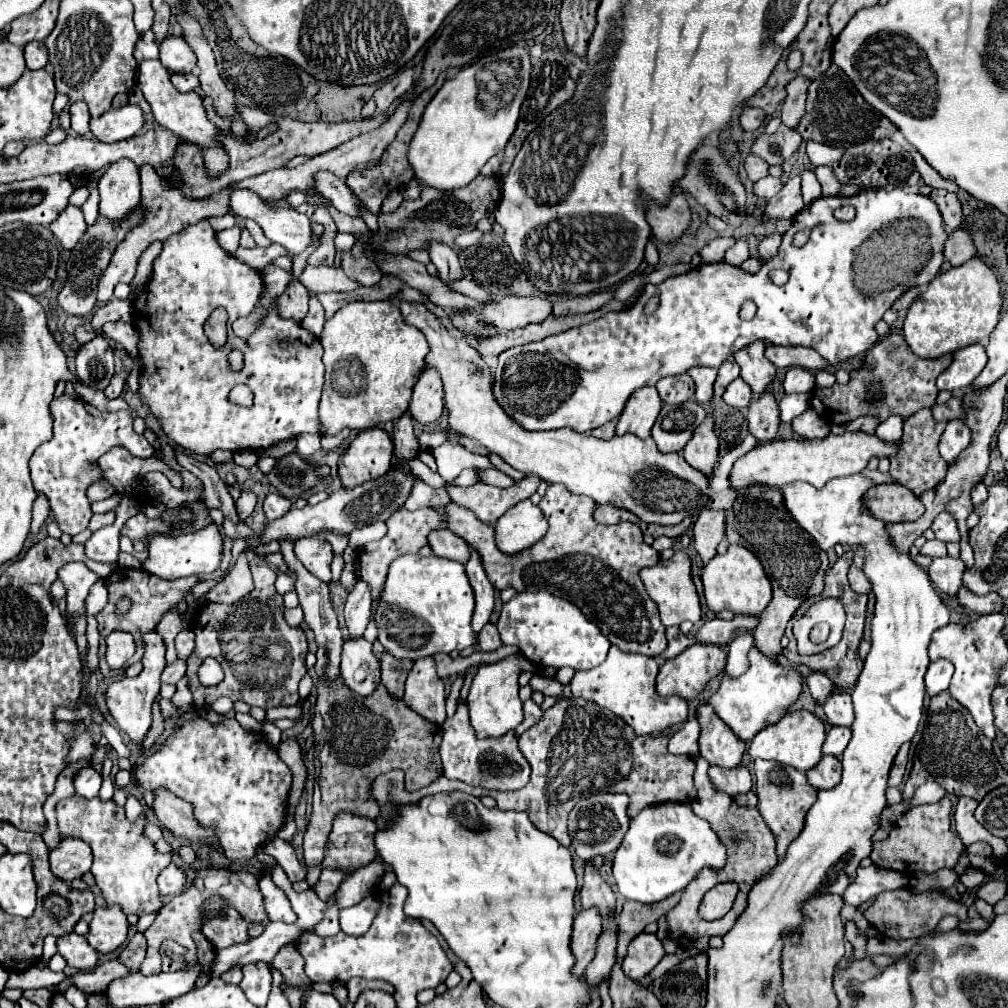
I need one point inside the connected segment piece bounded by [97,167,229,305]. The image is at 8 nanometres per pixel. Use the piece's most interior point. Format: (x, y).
(166, 211)

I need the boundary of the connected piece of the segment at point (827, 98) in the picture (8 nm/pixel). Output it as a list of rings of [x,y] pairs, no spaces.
[[[831,63],[831,67],[815,81],[811,81],[809,85],[809,95],[807,95],[807,113],[803,115],[797,133],[803,139],[813,139],[813,141],[821,141],[833,147],[851,147],[855,143],[863,143],[863,141],[881,141],[881,139],[889,139],[893,133],[897,131],[897,127],[879,111],[875,111],[857,91],[855,85],[847,79],[847,75],[835,65]]]

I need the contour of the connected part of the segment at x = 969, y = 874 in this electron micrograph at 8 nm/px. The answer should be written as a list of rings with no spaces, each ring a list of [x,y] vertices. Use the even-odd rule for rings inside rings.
[[[967,869],[963,875],[961,875],[961,883],[967,887],[967,889],[973,889],[973,887],[977,887],[981,881],[985,879],[985,875],[981,873],[981,871],[975,871],[975,869]]]

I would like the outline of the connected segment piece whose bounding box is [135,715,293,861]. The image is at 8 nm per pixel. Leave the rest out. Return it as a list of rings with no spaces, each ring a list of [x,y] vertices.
[[[179,715],[173,735],[165,739],[161,749],[149,755],[143,765],[135,767],[135,779],[153,795],[155,789],[165,787],[179,799],[193,803],[197,822],[215,829],[225,855],[233,857],[233,861],[251,861],[257,855],[257,849],[273,841],[285,825],[293,773],[281,761],[277,749],[267,743],[261,731],[245,731],[237,719],[223,719],[221,723],[213,725],[207,719],[185,719]]]

